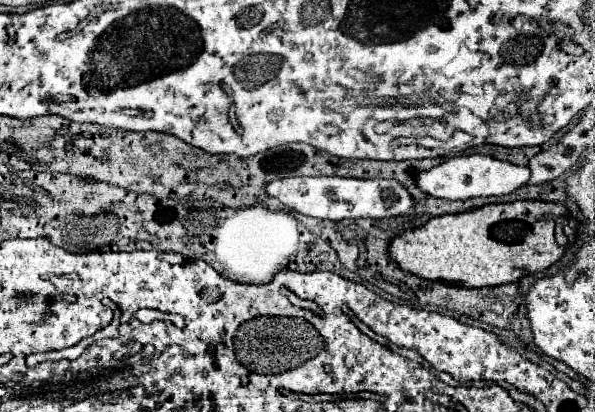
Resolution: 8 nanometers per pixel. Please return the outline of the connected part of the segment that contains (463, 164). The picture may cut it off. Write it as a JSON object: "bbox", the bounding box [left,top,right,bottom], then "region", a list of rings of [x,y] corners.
{"bbox":[416,155,530,201],"region":[[[460,155],[460,157],[450,157],[448,161],[444,161],[442,165],[434,167],[430,171],[418,173],[416,179],[418,179],[418,187],[434,197],[464,201],[464,199],[470,199],[472,195],[474,197],[508,195],[514,189],[524,187],[526,181],[530,181],[530,169],[518,167],[508,161],[488,157],[488,155]]]}

